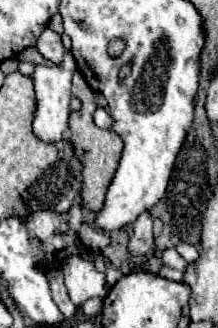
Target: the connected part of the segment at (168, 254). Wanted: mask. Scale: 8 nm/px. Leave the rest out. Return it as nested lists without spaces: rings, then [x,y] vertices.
[[[174,248],[162,250],[162,264],[164,266],[170,266],[174,270],[184,270],[186,268],[186,260]]]

